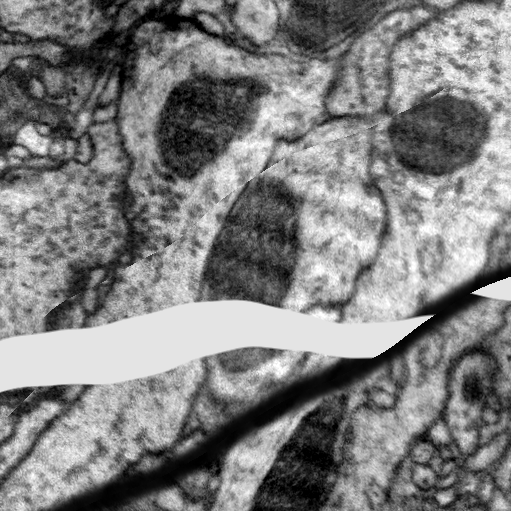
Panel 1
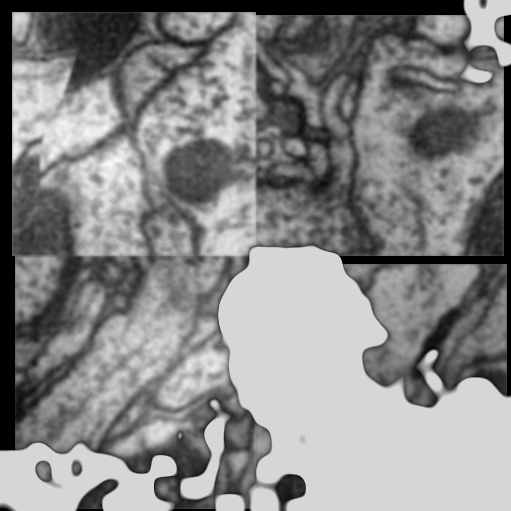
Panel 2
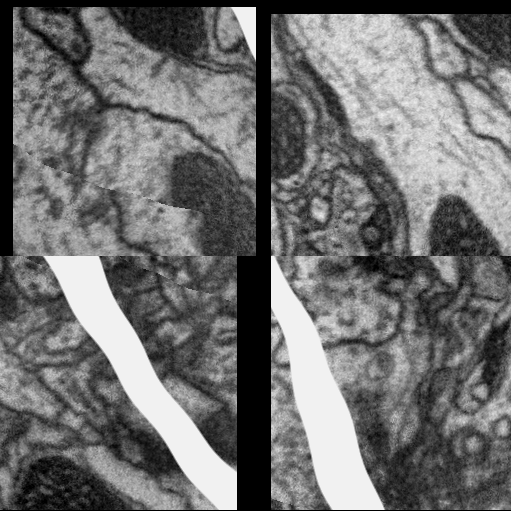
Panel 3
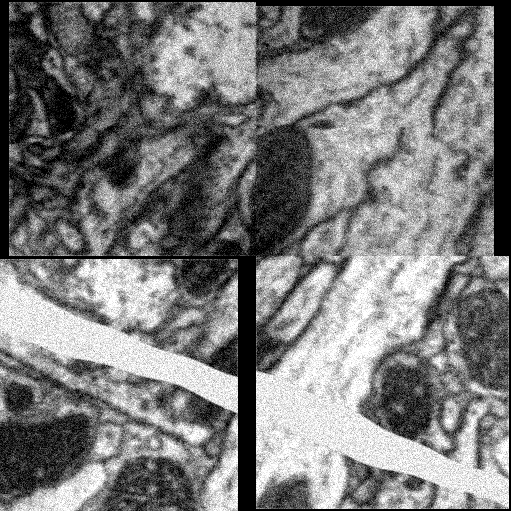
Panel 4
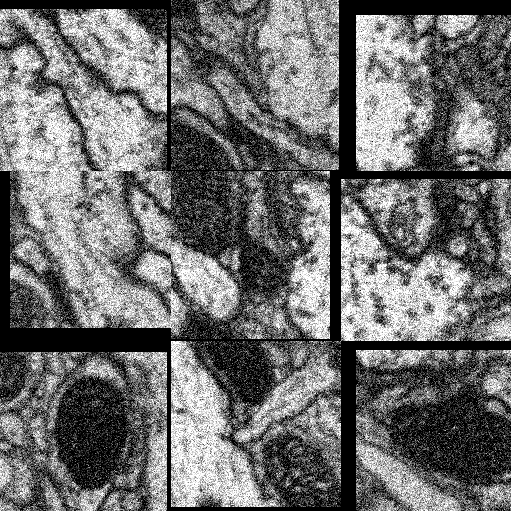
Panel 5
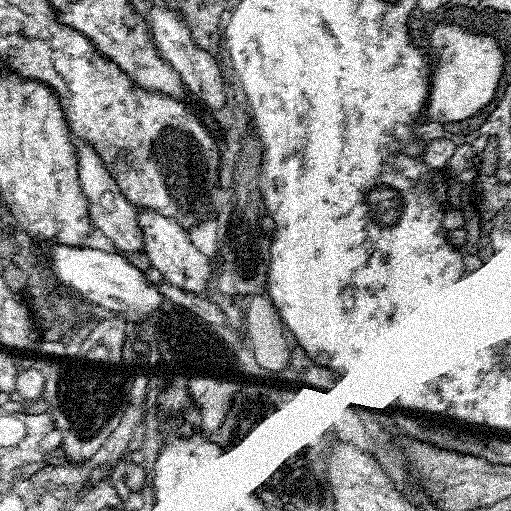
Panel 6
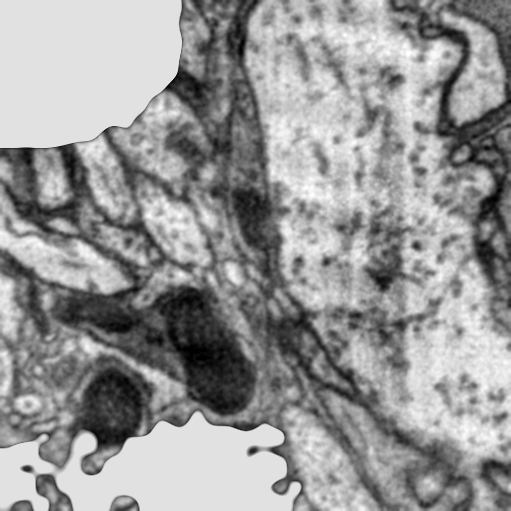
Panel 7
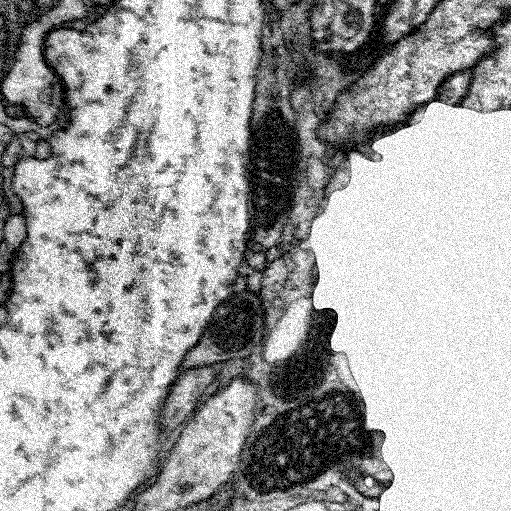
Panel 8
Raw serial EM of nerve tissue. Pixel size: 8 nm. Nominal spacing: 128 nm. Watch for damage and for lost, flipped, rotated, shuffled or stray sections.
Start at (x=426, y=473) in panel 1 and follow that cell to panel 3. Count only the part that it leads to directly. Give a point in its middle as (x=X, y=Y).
(x=319, y=209)

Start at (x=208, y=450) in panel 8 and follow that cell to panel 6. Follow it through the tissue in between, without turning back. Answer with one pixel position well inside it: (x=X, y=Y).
(x=365, y=497)

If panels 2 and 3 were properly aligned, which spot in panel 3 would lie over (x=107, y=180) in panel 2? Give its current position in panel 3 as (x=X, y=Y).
(x=144, y=157)

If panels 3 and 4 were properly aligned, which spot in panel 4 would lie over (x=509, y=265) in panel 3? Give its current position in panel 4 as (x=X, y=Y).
(x=49, y=23)

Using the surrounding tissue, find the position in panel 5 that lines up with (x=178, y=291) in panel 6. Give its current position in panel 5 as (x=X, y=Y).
(x=187, y=286)

